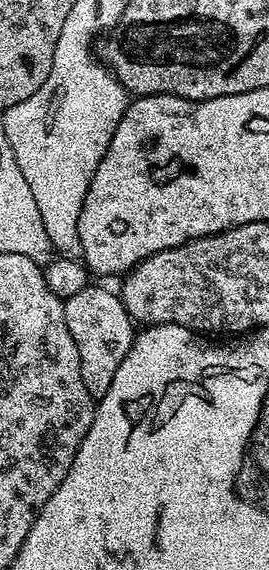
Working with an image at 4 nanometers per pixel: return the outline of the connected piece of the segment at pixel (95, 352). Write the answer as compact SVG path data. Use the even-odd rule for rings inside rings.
M90 284L82 292L63 299L66 312L66 328L78 344L78 360L82 364L82 384L93 400L106 396L106 388L114 384L114 372L118 364L130 352L134 337L134 323L126 312L124 302L115 289L107 290L104 286Z

